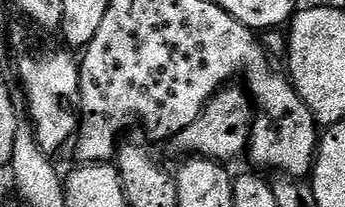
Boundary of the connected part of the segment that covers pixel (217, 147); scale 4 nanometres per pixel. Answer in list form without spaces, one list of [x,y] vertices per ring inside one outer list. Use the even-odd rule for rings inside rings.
[[[231,84],[213,95],[205,104],[201,116],[197,116],[189,128],[173,135],[169,139],[169,146],[182,156],[210,158],[212,162],[227,164],[230,158],[237,157],[242,150],[244,153],[248,147],[252,121],[253,102],[248,91],[243,88],[238,90],[235,84]]]

